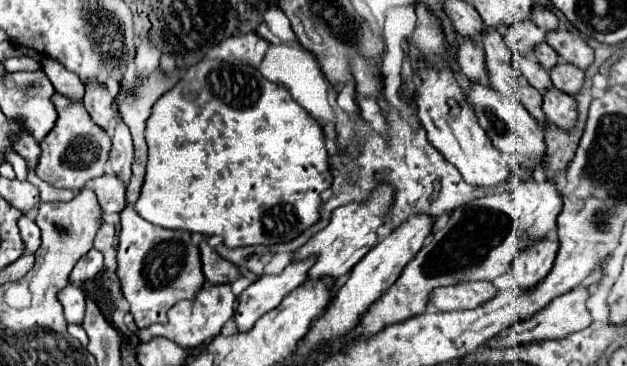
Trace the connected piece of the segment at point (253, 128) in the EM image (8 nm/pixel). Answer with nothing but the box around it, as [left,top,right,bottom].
[136,59,332,247]

